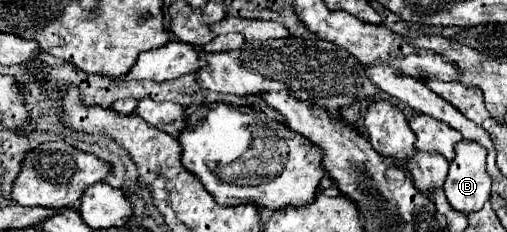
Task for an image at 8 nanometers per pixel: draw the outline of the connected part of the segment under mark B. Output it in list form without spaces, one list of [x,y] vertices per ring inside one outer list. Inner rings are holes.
[[[461,140],[455,146],[455,158],[445,180],[449,204],[463,214],[475,212],[491,196],[491,176],[485,170],[487,152],[473,140]]]

